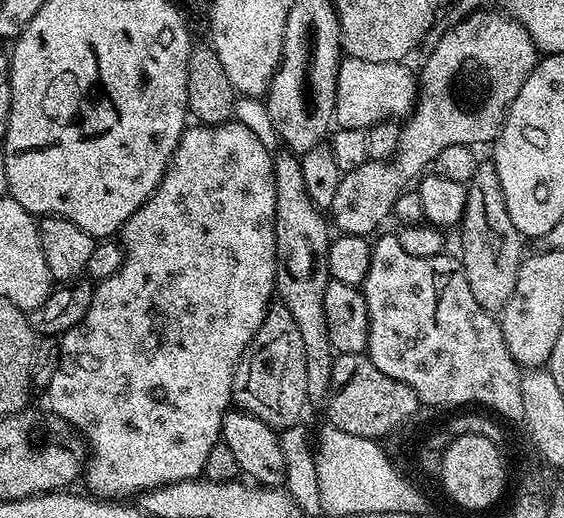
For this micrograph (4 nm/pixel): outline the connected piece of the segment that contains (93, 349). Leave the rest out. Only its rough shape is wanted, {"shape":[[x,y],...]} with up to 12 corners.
{"shape":[[189,126],[60,337],[83,484],[198,479],[277,283],[274,153]]}

